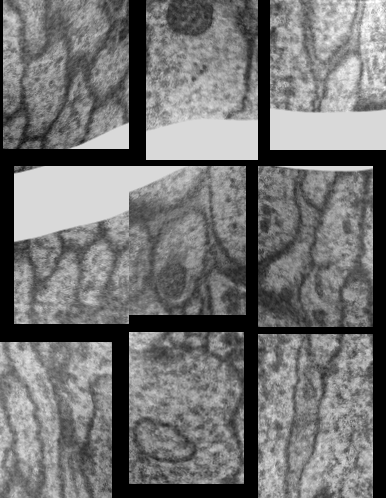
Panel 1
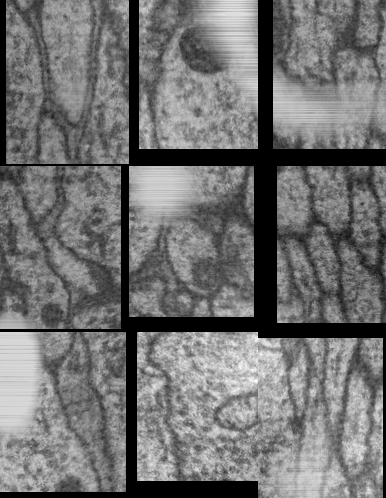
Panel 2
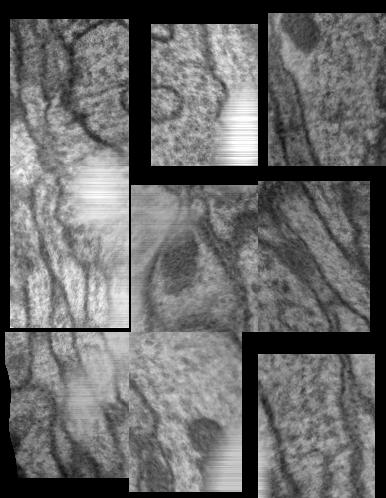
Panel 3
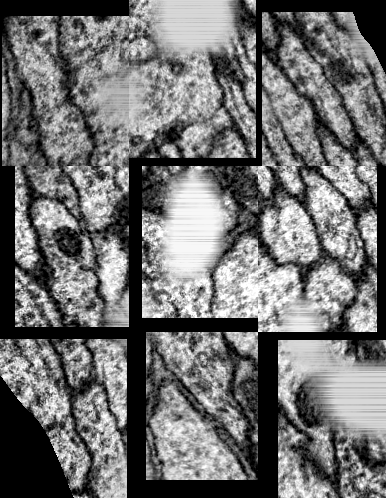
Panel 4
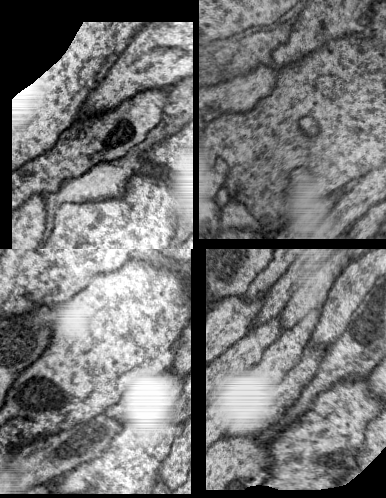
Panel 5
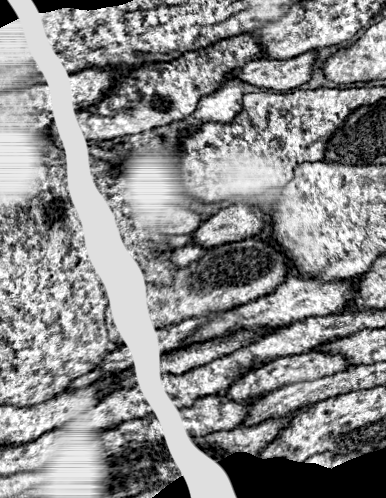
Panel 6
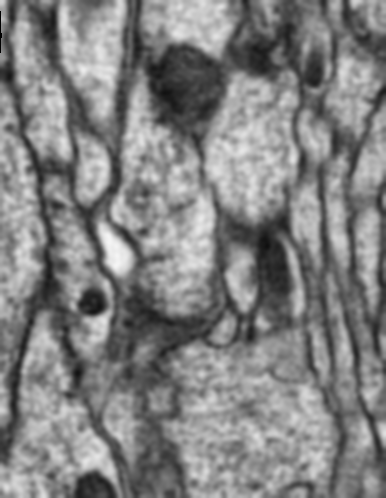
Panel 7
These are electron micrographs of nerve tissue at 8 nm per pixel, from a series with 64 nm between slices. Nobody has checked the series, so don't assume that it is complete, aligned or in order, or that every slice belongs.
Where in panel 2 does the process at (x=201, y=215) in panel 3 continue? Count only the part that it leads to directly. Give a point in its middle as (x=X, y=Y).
(x=185, y=299)

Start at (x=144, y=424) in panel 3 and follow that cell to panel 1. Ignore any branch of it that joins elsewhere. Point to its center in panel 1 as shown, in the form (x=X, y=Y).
(x=113, y=62)

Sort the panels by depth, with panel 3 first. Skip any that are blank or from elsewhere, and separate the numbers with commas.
3, 1, 2, 4, 5, 7, 6

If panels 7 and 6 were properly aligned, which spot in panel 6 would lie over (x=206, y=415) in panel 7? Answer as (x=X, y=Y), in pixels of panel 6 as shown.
(x=49, y=267)

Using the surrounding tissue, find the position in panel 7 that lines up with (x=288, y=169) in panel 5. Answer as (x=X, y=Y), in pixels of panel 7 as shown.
(x=269, y=373)

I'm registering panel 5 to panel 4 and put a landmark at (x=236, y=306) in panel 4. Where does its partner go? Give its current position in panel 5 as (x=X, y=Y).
(x=102, y=311)

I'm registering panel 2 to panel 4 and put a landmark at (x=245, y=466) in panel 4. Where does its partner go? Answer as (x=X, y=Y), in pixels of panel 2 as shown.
(x=98, y=23)

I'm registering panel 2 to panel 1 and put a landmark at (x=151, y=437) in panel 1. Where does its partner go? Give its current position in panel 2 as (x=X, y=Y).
(x=251, y=409)

